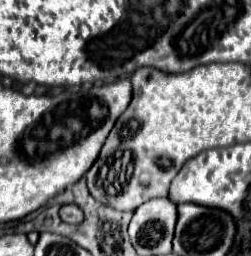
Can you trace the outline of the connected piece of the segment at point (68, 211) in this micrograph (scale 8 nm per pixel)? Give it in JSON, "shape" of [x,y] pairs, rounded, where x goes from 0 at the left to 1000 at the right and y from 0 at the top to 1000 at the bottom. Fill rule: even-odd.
{"shape":[[[295,793],[247,801],[239,809],[239,855],[263,871],[287,871],[287,879],[311,879],[311,871],[327,871],[327,824]]]}

